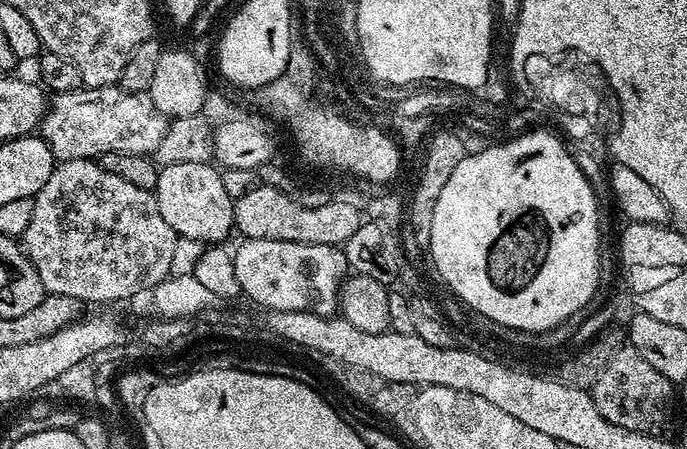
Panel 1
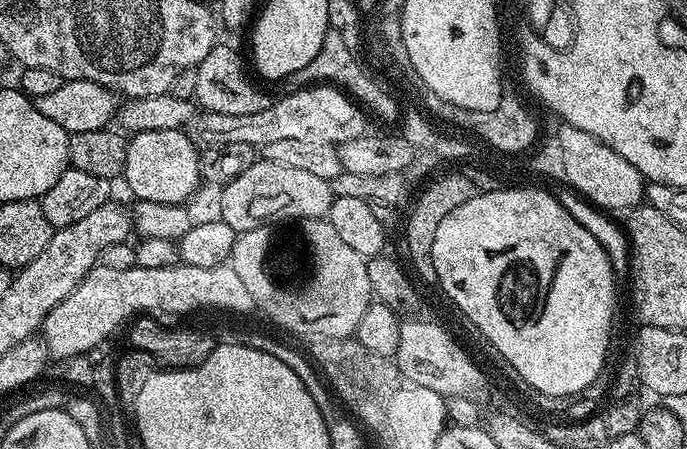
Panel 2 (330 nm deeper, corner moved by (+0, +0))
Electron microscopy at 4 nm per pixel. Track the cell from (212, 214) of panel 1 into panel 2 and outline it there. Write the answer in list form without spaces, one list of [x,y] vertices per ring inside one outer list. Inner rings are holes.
[[[175,128],[174,130],[150,130],[149,132],[138,132],[135,133],[128,140],[128,149],[126,150],[126,166],[124,167],[124,174],[122,177],[123,183],[128,183],[128,188],[133,192],[133,197],[136,200],[145,200],[146,202],[162,202],[163,204],[184,204],[188,202],[188,199],[196,192],[196,187],[202,184],[202,179],[200,175],[200,157],[201,153],[196,150],[195,146],[192,145],[192,140],[188,137],[189,133],[187,131]]]

